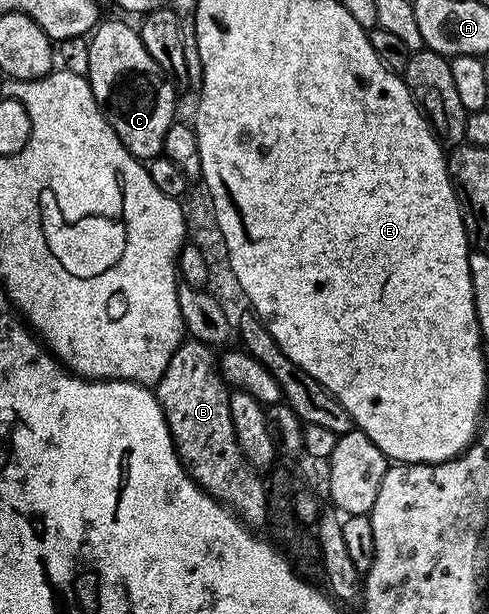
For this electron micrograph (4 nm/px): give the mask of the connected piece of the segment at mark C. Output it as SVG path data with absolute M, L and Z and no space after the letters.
M117 18L102 21L88 42L89 87L115 136L119 136L123 148L135 159L150 160L160 155L165 148L167 128L175 120L173 109L177 106L178 91L173 83L155 64L151 52L147 52L140 33Z

